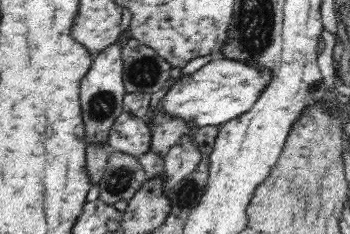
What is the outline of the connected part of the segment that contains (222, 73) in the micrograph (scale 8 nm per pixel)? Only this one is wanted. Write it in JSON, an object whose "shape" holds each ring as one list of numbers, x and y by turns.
{"shape":[[214,58,197,72,178,80,162,99,162,108,169,115,178,115,181,119,196,123,198,127,222,126,254,106,271,76,270,67,262,69,254,63]]}

